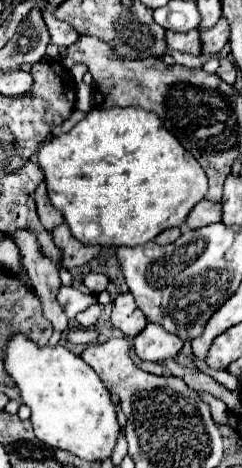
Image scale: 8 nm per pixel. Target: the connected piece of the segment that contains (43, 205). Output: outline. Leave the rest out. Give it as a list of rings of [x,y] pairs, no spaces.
[[[41,181],[39,187],[37,187],[35,203],[37,203],[37,213],[39,213],[39,219],[41,219],[43,227],[47,227],[49,231],[53,231],[59,223],[63,223],[63,215],[51,205],[51,201],[49,201],[49,197],[47,197],[45,181]]]

